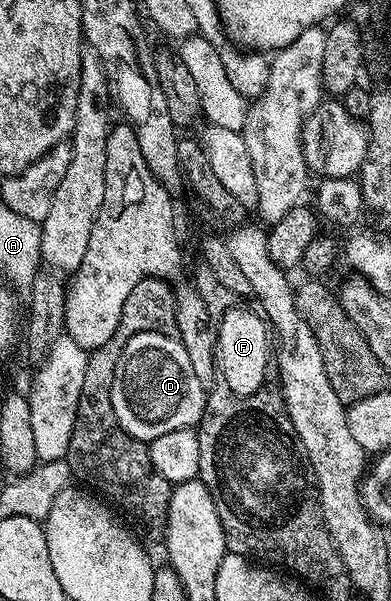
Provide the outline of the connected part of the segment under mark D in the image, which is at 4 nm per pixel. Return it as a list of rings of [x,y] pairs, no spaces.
[[[140,332],[123,346],[115,366],[108,404],[115,410],[115,418],[128,436],[148,442],[162,434],[171,434],[171,430],[198,425],[204,414],[206,397],[206,385],[195,378],[189,351],[177,336]]]

